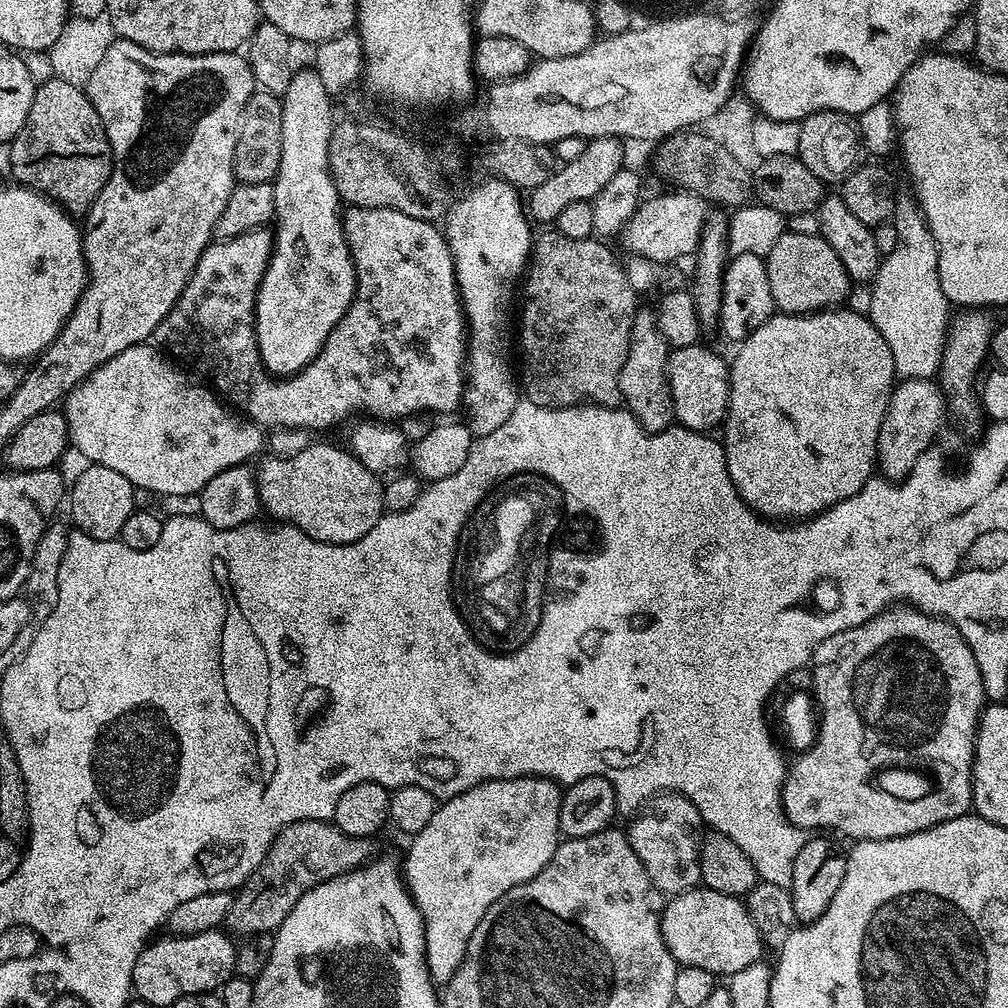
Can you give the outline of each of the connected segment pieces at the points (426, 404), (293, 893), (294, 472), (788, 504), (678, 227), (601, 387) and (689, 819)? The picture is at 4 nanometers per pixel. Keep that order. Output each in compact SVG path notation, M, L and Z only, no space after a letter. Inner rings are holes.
M349 207L343 213L342 219L344 221L346 242L348 243L348 249L352 255L352 262L356 271L356 293L346 310L346 314L342 314L342 318L334 326L334 330L330 330L330 336L326 338L320 353L301 372L296 372L292 376L285 376L283 378L271 375L264 368L264 363L258 350L255 314L256 291L266 274L266 266L272 257L273 233L267 227L255 228L246 234L235 236L229 240L216 240L209 243L204 253L198 258L198 262L194 266L194 270L178 298L178 302L174 302L170 314L166 314L166 318L162 318L162 322L158 322L158 326L152 331L151 343L167 353L173 361L183 365L185 369L193 368L193 370L188 370L195 373L197 377L205 376L205 378L200 378L207 381L233 409L239 410L247 419L254 421L255 424L259 424L265 430L271 430L271 428L332 428L335 424L342 423L348 415L357 415L356 417L359 417L361 414L367 414L369 417L381 422L400 422L396 420L402 419L403 416L416 416L419 412L452 412L455 408L457 411L461 407L466 387L468 332L466 331L466 317L460 298L460 287L456 285L456 267L452 261L452 252L448 248L448 242L443 231L433 221L410 218L410 214L402 214L398 210L390 210L389 208Z
M299 820L288 824L274 838L266 858L262 858L252 876L233 895L226 919L227 931L241 932L244 938L275 933L306 890L367 864L377 855L376 842L367 836L342 834L336 824L326 820Z
M312 444L298 449L293 456L266 456L254 472L261 509L281 525L302 530L311 540L349 544L370 534L385 515L381 477L362 466L347 447Z
M837 306L831 310L819 312L805 312L803 314L774 314L758 330L754 330L739 345L736 357L731 357L728 385L730 398L728 399L728 414L722 425L722 443L726 454L726 466L730 470L730 478L744 499L761 516L773 522L800 522L833 508L838 502L858 494L862 486L872 479L877 467L876 447L878 434L882 430L882 418L886 418L888 403L892 397L892 389L898 383L894 354L890 354L890 346L886 346L886 338L878 334L863 311L851 312L848 306Z
M668 190L665 196L652 196L643 201L640 207L628 220L628 225L622 233L622 241L629 248L630 253L643 260L652 260L654 264L667 265L667 260L680 260L683 256L691 257L696 251L696 245L700 243L700 235L704 229L704 223L708 220L709 205L696 195L687 190Z
M544 230L544 233L537 235L535 237L532 254L528 261L528 266L526 269L526 275L522 280L522 292L524 288L524 305L519 305L518 308L518 380L522 385L522 396L523 399L534 402L538 406L543 408L572 408L575 404L600 404L603 408L618 408L621 407L622 401L620 399L620 375L622 374L622 366L626 362L626 354L630 350L630 334L632 333L632 327L634 326L634 318L636 317L638 311L638 305L636 305L636 300L638 300L638 294L634 290L633 286L630 286L630 280L627 278L625 272L625 265L618 260L614 253L607 248L605 241L600 238L566 238L566 234L557 232L555 230Z
M676 792L659 793L631 820L632 825L626 828L628 841L630 846L634 846L634 854L638 854L646 874L659 892L687 892L701 883L700 873L694 869L698 864L696 827L701 827L702 821L700 811L685 796L679 796Z

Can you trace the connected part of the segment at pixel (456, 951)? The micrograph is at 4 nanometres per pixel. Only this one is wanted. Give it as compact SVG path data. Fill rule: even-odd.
M519 776L509 780L488 780L485 784L474 786L454 798L443 801L437 807L434 818L430 818L430 822L426 822L426 826L422 826L422 830L411 837L412 845L408 848L408 857L405 858L404 864L402 860L402 875L407 890L412 895L412 900L418 906L424 919L424 953L433 984L444 986L447 985L450 978L454 978L454 974L466 954L470 934L474 934L474 926L478 926L478 922L482 922L482 914L486 914L489 906L498 902L498 898L502 898L502 894L506 894L506 890L514 890L514 886L522 886L522 882L530 882L530 878L537 876L552 861L556 853L556 845L562 836L560 830L561 795L561 785L554 780L547 780L544 776Z

